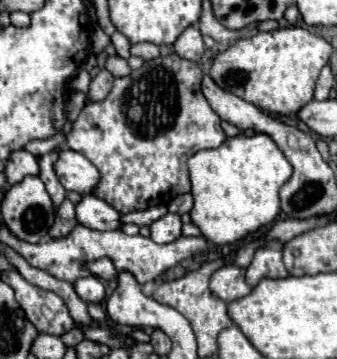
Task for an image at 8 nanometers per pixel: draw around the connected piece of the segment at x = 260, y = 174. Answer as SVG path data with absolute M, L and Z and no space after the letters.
M240 133L234 137L228 137L220 147L216 149L202 149L194 153L188 159L190 167L190 181L192 181L192 197L194 197L194 207L190 211L192 223L202 231L202 235L208 241L214 241L218 245L228 245L244 239L250 233L256 233L260 227L270 225L278 211L280 211L280 199L278 191L280 187L290 179L292 175L292 165L276 147L270 135L256 133L252 137Z

